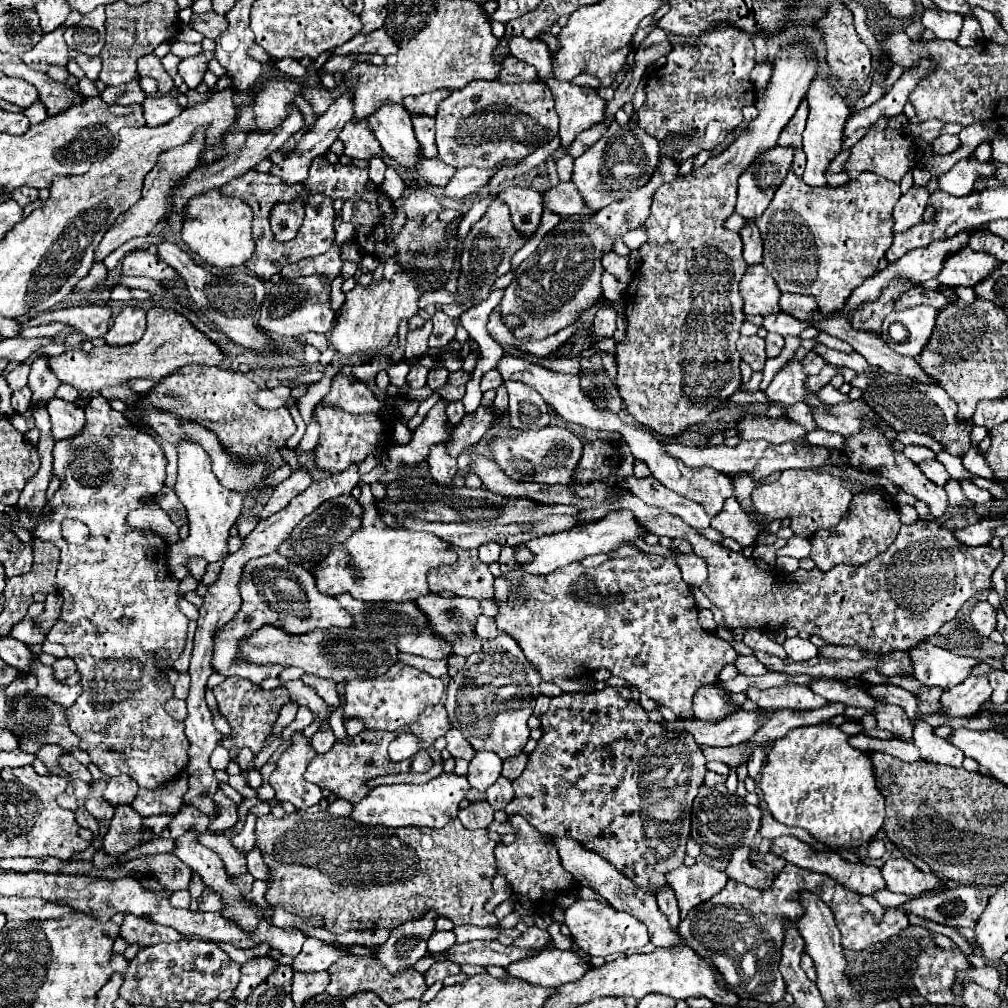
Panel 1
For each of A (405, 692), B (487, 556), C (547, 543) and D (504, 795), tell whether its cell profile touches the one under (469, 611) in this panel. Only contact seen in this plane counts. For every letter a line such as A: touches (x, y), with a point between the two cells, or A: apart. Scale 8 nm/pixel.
A: apart
B: apart
C: apart
D: apart

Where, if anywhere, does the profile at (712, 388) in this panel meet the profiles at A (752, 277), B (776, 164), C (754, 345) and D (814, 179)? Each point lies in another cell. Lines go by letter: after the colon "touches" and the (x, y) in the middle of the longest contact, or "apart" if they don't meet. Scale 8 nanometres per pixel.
A: touches (739, 291)
B: touches (744, 170)
C: touches (737, 349)
D: touches (809, 86)

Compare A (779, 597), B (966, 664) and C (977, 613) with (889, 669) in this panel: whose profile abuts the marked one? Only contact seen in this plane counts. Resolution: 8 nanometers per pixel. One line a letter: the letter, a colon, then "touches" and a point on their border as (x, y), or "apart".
A: touches (893, 651)
B: touches (911, 662)
C: apart

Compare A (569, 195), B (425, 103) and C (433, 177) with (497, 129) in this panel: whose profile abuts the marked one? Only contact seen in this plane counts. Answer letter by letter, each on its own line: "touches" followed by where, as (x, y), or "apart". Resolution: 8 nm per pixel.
A: apart
B: touches (439, 102)
C: touches (446, 163)

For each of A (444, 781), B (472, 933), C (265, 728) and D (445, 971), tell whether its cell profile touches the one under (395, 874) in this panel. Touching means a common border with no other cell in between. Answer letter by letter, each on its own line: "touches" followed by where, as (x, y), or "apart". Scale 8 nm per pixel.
A: touches (400, 826)
B: touches (474, 925)
C: apart
D: apart

